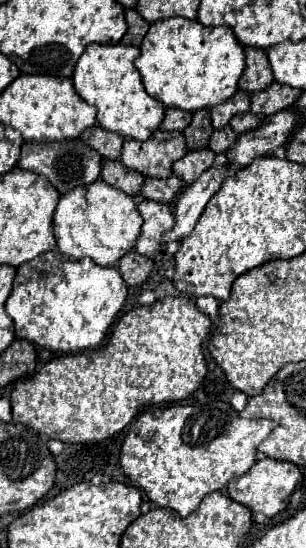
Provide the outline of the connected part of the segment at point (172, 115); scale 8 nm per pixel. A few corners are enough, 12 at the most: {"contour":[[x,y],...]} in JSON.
{"contour":[[166,109],[162,131],[182,131],[192,121],[188,111]]}

